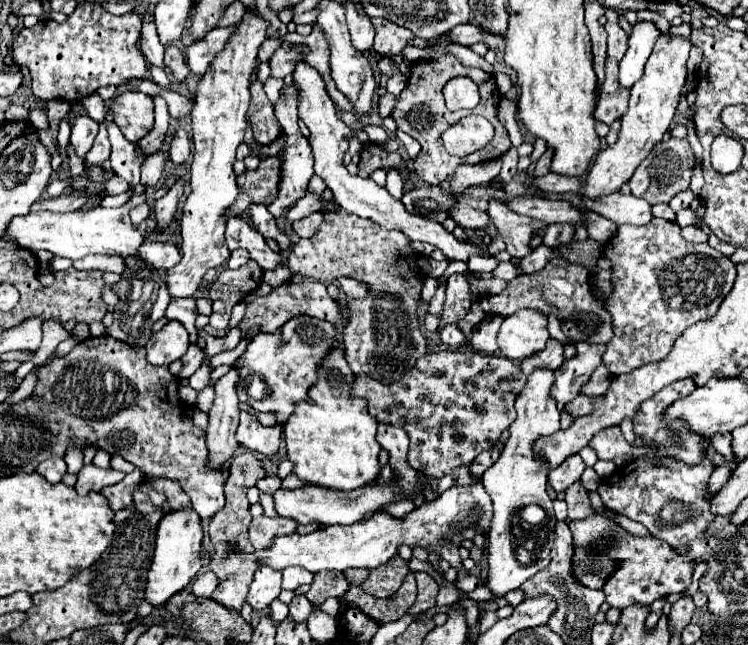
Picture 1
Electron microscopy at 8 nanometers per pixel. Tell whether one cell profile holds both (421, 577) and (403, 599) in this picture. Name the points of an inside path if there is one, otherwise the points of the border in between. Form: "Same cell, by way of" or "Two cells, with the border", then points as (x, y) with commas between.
Two cells, with the border (406, 615), (408, 608), (412, 607), (412, 604), (414, 604), (417, 598), (417, 584), (415, 581), (415, 573)

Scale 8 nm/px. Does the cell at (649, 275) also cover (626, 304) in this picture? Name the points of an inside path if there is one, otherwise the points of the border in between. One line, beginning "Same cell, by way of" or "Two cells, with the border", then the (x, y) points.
Same cell, by way of (637, 292)

